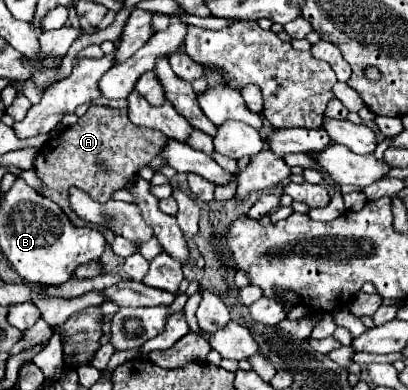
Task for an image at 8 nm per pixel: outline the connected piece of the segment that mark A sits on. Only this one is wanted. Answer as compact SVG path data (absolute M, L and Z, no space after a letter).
M92 105L76 125L60 131L40 147L34 163L34 171L42 181L42 189L38 193L58 203L74 225L90 225L94 229L100 229L98 225L86 223L72 213L72 209L68 207L68 189L76 185L96 201L108 201L118 189L124 189L130 179L138 177L138 171L158 155L166 139L168 137L156 129L146 129L130 123L126 109Z

